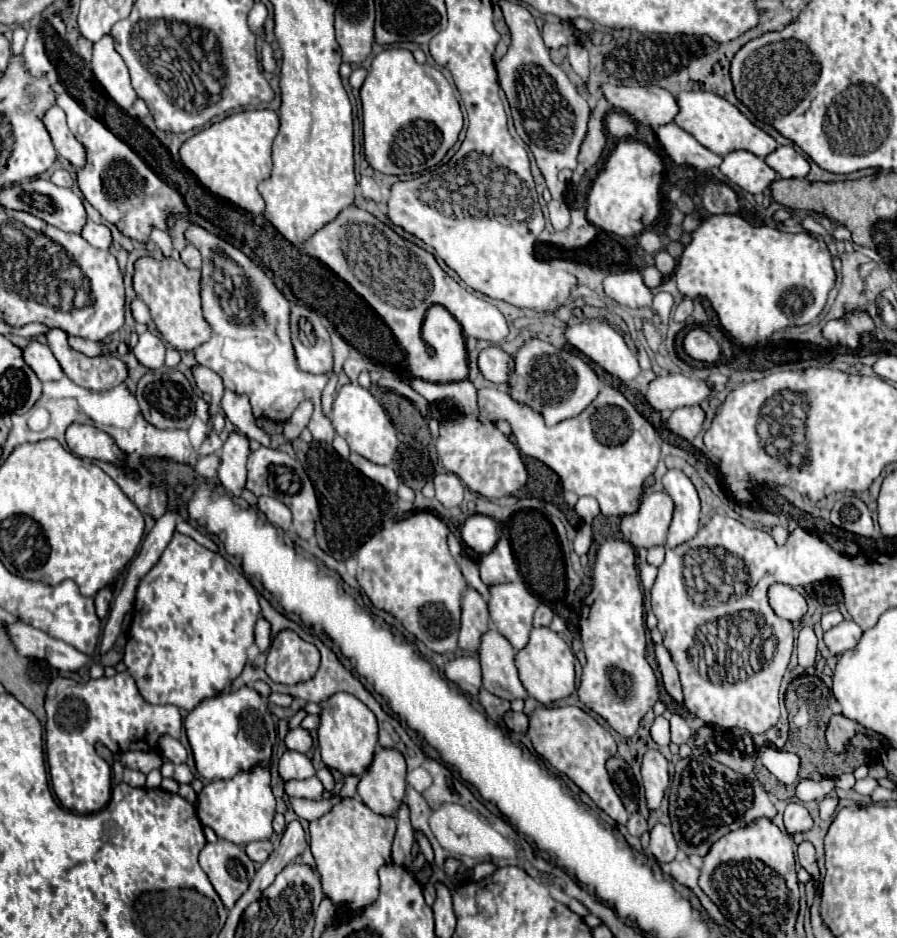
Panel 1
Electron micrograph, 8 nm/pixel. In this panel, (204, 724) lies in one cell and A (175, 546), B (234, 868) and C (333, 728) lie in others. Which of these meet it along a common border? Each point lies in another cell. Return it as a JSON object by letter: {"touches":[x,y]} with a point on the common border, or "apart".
{"A":{"touches":[208,698]},"B":"apart","C":"apart"}

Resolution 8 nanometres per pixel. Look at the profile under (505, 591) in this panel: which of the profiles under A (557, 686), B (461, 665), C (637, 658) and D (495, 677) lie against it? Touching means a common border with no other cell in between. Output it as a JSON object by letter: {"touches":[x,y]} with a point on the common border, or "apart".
{"A":{"touches":[527,641]},"B":"apart","C":"apart","D":{"touches":[504,637]}}

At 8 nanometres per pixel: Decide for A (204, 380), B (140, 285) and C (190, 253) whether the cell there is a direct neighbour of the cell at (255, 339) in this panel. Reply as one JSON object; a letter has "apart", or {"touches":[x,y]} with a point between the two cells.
{"A":{"touches":[216,373]},"B":{"touches":[202,313]},"C":{"touches":[199,254]}}

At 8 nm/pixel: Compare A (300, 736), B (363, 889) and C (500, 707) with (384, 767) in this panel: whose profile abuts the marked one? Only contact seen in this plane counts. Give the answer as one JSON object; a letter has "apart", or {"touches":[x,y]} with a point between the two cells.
{"A":"apart","B":{"touches":[372,810]},"C":"apart"}

